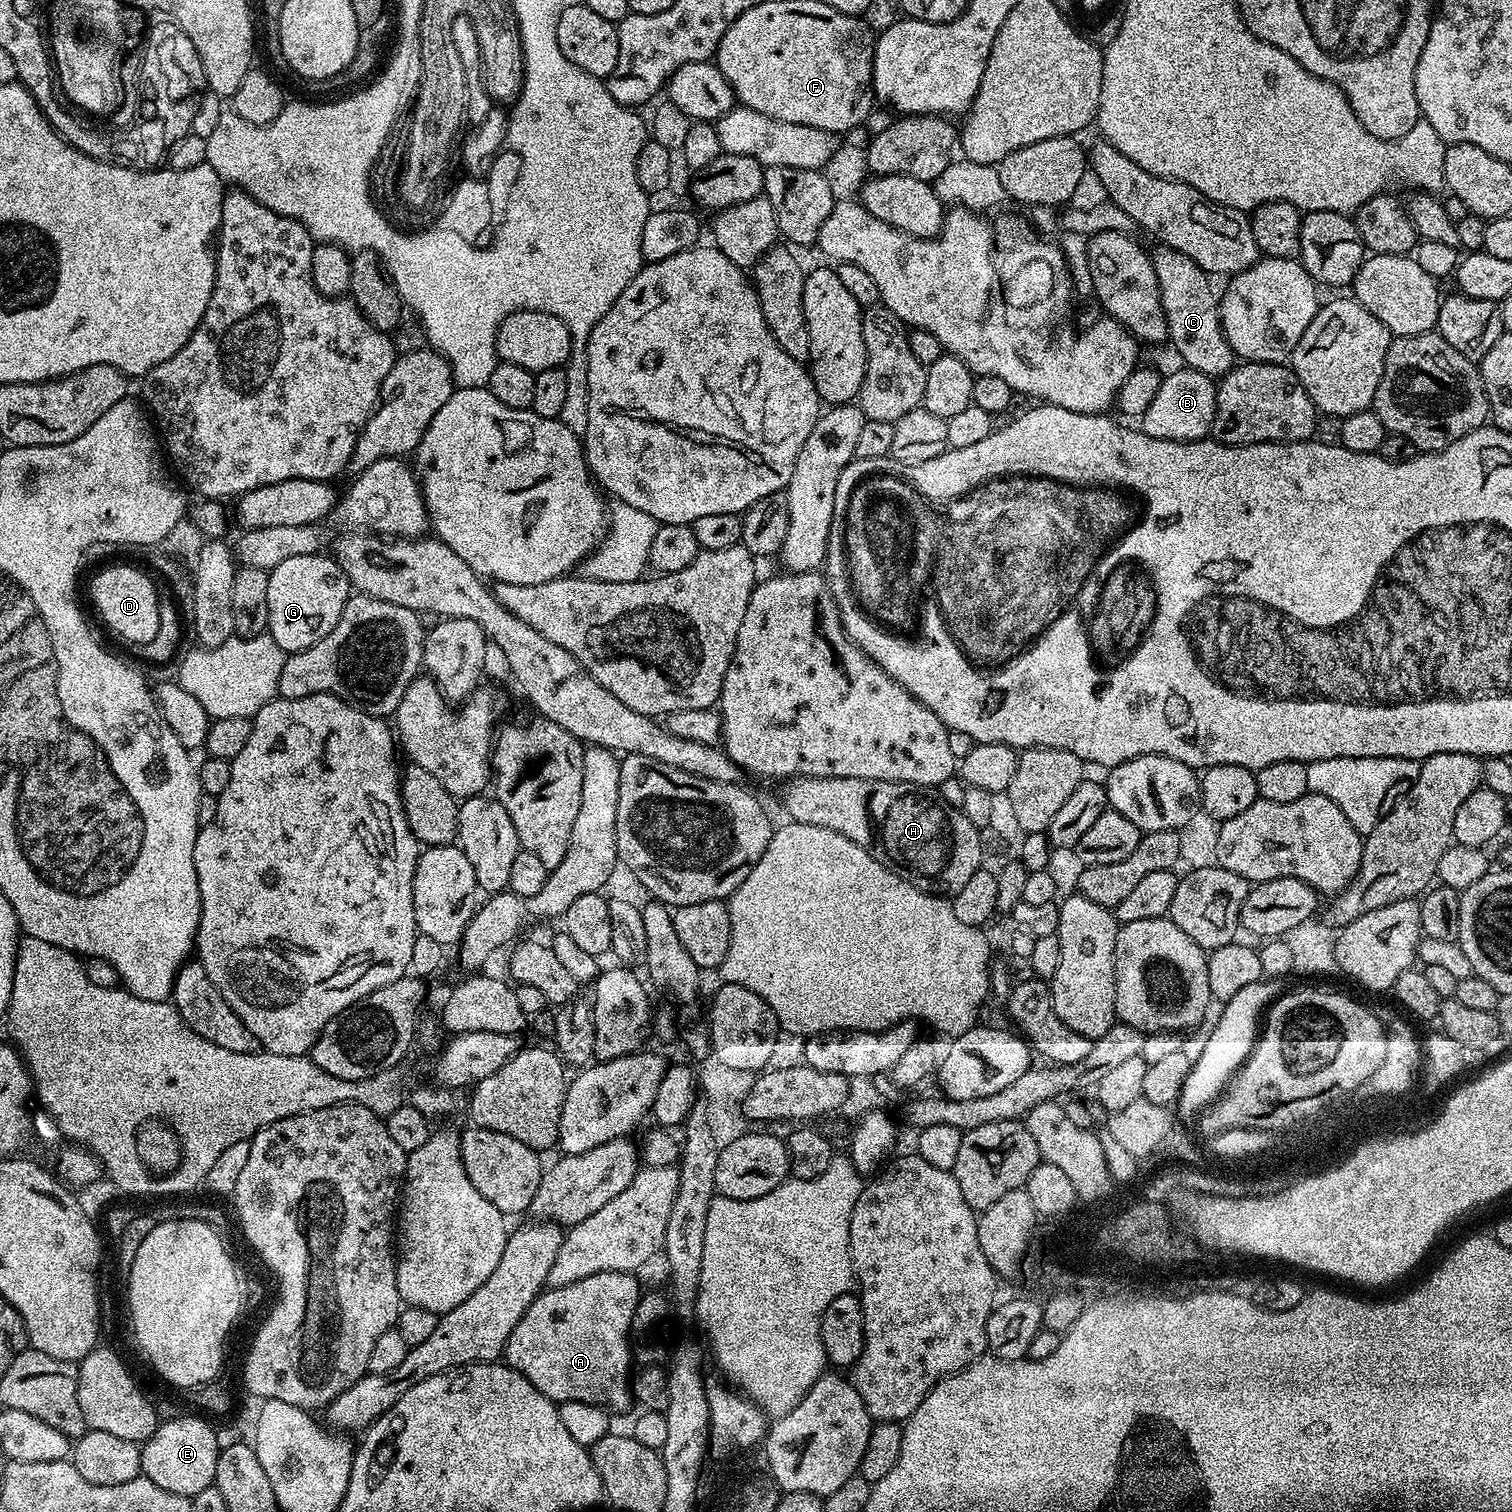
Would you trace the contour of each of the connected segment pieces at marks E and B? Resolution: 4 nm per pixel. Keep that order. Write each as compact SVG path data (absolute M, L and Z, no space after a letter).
M199 1415L176 1416L173 1420L157 1423L154 1434L149 1440L143 1441L140 1449L140 1471L154 1486L162 1486L162 1490L170 1490L170 1494L179 1496L197 1496L201 1490L213 1487L216 1482L216 1467L220 1457L222 1440L216 1437L216 1432Z
M1180 366L1177 372L1172 372L1161 379L1158 386L1158 395L1150 401L1150 407L1144 416L1139 417L1138 427L1150 438L1159 440L1173 440L1174 442L1190 442L1191 440L1203 440L1211 433L1214 422L1214 410L1216 409L1217 381L1213 377L1202 374L1198 370L1187 366Z

